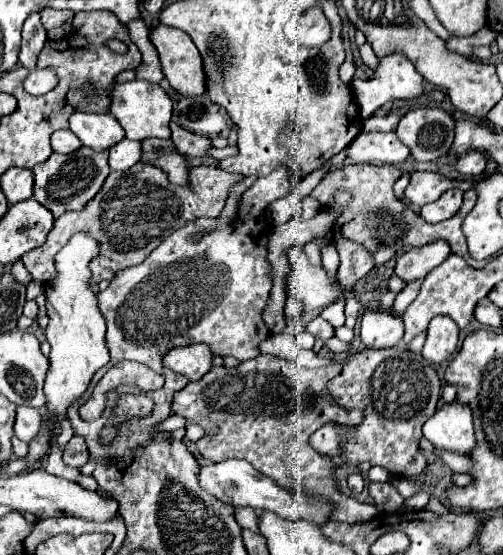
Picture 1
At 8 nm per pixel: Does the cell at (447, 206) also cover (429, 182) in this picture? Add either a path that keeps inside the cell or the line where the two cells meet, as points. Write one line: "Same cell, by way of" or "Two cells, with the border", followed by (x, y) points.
Two cells, with the border (421, 207), (435, 202), (435, 200), (441, 197), (443, 192), (454, 187), (464, 191)

